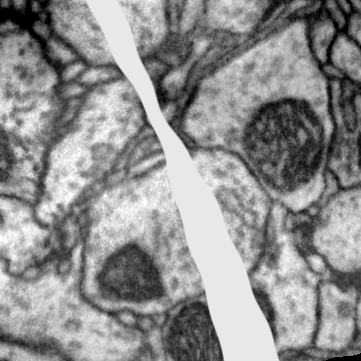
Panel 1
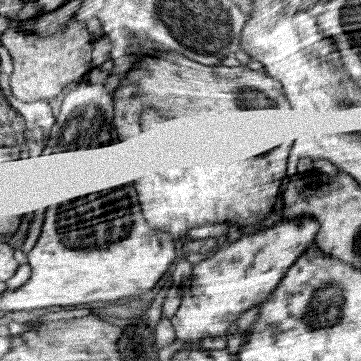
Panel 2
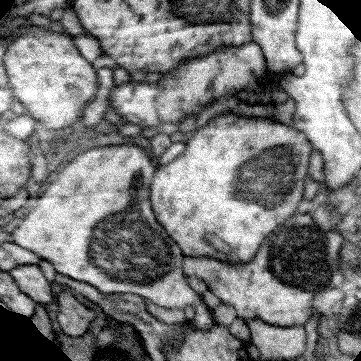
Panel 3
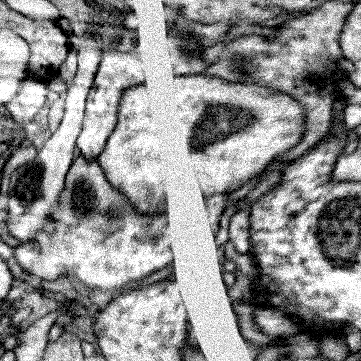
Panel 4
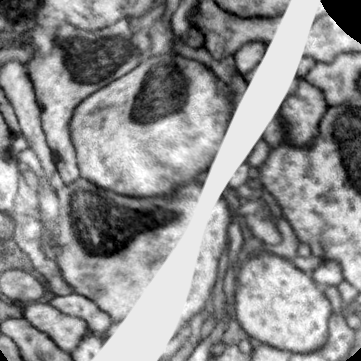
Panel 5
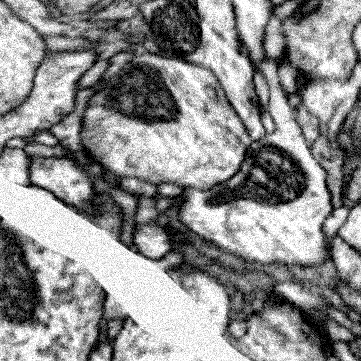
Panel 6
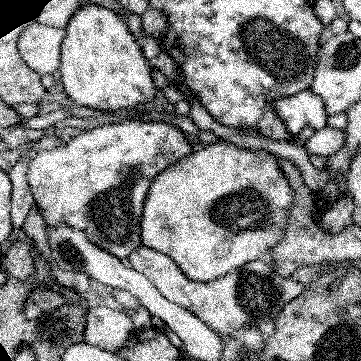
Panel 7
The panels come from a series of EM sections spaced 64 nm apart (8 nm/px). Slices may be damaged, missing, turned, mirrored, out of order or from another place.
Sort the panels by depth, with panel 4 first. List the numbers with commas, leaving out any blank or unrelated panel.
4, 7, 5, 6, 3, 1, 2

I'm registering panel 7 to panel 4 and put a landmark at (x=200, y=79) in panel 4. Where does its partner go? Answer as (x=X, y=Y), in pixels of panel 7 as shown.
(x=243, y=257)

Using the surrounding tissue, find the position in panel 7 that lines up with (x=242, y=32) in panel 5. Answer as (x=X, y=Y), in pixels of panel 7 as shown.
(x=338, y=157)

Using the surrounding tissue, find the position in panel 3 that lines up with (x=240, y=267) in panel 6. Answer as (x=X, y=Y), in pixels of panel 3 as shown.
(x=63, y=160)

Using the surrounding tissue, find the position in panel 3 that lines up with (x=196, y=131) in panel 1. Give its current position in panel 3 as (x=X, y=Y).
(x=137, y=168)

